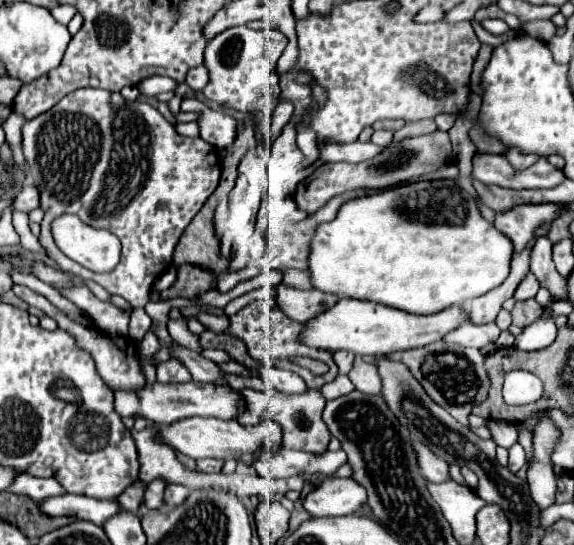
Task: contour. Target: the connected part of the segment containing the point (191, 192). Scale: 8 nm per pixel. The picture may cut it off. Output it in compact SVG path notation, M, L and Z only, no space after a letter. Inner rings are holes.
M77 89L63 97L47 113L27 121L23 125L23 153L33 183L41 193L45 219L41 223L39 241L49 251L47 255L63 271L99 283L111 295L127 299L131 307L145 307L149 303L155 275L159 277L171 267L171 253L175 251L181 233L217 189L221 177L221 161L215 147L205 143L201 137L179 135L175 127L167 123L149 103L127 101L121 93L109 93L105 89ZM65 213L73 213L83 223L117 235L123 245L123 261L119 261L119 265L109 273L91 273L65 257L55 245L51 233L51 223Z

